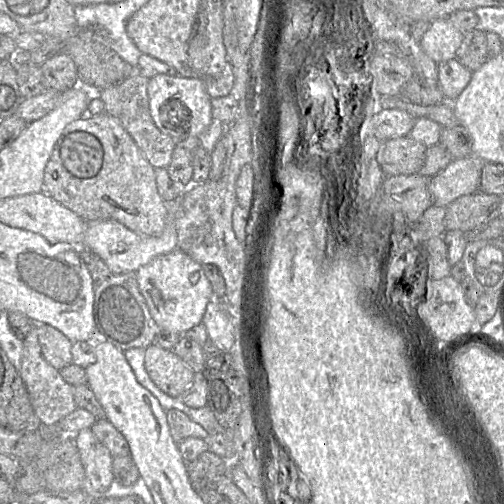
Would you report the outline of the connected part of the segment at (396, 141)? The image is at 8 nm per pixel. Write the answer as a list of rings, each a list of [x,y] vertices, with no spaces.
[[[409,135],[382,141],[376,154],[385,177],[417,174],[425,161],[426,147]]]

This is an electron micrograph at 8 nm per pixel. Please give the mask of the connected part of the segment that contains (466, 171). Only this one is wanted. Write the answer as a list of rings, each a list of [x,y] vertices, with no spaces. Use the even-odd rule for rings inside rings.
[[[470,155],[465,158],[453,159],[445,169],[443,169],[437,175],[431,177],[429,179],[429,192],[432,196],[432,205],[447,207],[453,201],[455,201],[457,198],[461,196],[476,193],[479,190],[480,176],[481,176],[481,170],[483,168],[483,163],[493,163],[493,162],[482,161],[481,159],[479,159],[474,155]]]

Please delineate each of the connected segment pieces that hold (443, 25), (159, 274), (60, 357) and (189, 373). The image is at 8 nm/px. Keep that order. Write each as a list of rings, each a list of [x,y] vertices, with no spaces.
[[[449,18],[431,22],[420,41],[423,51],[437,64],[455,58],[465,32],[458,29]]]
[[[179,248],[139,268],[136,278],[152,318],[163,330],[185,333],[202,323],[207,305],[214,298],[202,264]]]
[[[37,324],[38,339],[45,360],[60,371],[72,363],[72,342],[59,330],[47,325]]]
[[[151,344],[145,349],[145,369],[164,393],[179,397],[195,380],[195,373],[172,350]]]

